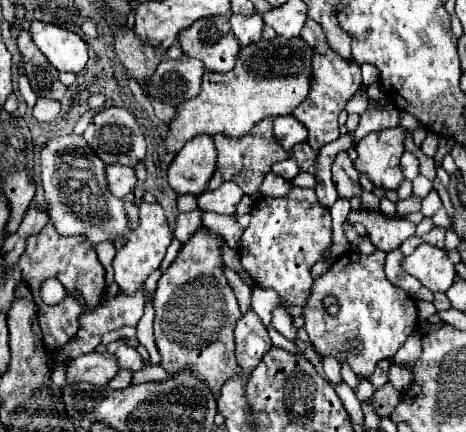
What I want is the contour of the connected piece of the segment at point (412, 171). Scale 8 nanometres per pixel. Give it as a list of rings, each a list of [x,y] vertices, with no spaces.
[[[404,152],[402,160],[400,160],[400,170],[402,170],[402,174],[404,174],[406,178],[414,180],[414,178],[418,176],[418,160],[416,160],[410,152]]]

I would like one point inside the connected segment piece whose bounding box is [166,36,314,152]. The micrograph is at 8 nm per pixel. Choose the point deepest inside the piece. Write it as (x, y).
(270, 79)

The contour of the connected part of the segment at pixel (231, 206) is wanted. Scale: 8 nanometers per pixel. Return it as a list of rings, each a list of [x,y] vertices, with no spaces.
[[[224,182],[216,190],[204,190],[202,194],[198,194],[198,206],[206,212],[234,216],[236,206],[238,206],[242,196],[244,196],[244,192],[238,188],[238,184]]]

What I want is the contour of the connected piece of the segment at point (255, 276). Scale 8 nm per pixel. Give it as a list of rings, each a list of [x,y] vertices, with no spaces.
[[[292,188],[292,192],[284,198],[262,196],[260,200],[254,202],[250,214],[252,214],[252,222],[244,230],[242,240],[240,240],[240,258],[242,258],[244,270],[250,274],[250,278],[258,286],[272,288],[280,296],[280,306],[284,306],[284,308],[306,306],[306,302],[310,298],[312,284],[314,284],[310,270],[332,248],[332,218],[330,218],[330,212],[324,212],[324,208],[320,208],[320,202],[316,200],[314,190]]]

